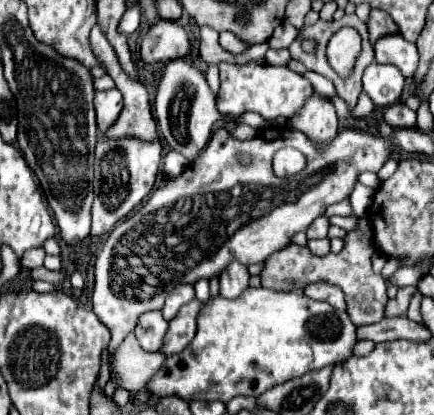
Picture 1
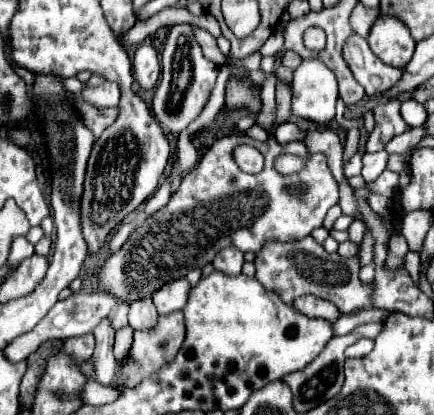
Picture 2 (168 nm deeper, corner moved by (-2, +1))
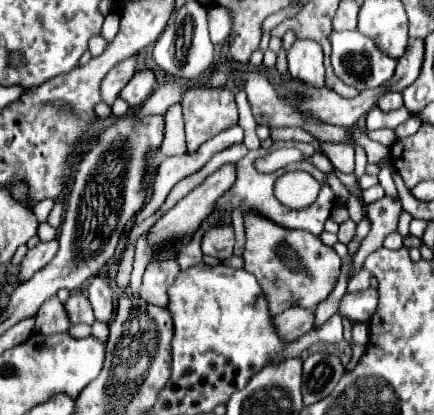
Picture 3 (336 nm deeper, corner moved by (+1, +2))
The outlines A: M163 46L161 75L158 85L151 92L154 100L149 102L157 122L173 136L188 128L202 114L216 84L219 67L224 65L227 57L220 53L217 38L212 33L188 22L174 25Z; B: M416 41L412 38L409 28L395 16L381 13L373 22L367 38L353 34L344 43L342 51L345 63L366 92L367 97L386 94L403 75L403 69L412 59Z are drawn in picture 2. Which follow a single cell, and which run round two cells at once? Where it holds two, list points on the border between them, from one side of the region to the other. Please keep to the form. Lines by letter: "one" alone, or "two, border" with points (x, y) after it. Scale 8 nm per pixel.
A: two, border (190, 24), (202, 54), (218, 67)
B: two, border (367, 38), (367, 45), (375, 55), (385, 63), (403, 68)

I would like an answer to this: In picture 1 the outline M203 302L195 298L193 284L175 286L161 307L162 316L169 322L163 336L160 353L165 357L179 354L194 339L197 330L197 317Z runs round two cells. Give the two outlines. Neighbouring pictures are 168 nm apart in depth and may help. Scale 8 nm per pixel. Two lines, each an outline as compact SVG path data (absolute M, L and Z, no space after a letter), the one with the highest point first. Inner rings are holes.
M193 284L175 286L174 290L167 295L163 307L161 307L162 316L164 316L165 321L170 322L178 314L180 308L193 301L194 298Z
M194 298L193 301L182 306L178 314L169 322L165 336L163 336L162 347L159 347L160 353L165 357L179 354L194 339L197 330L197 317L203 302Z

